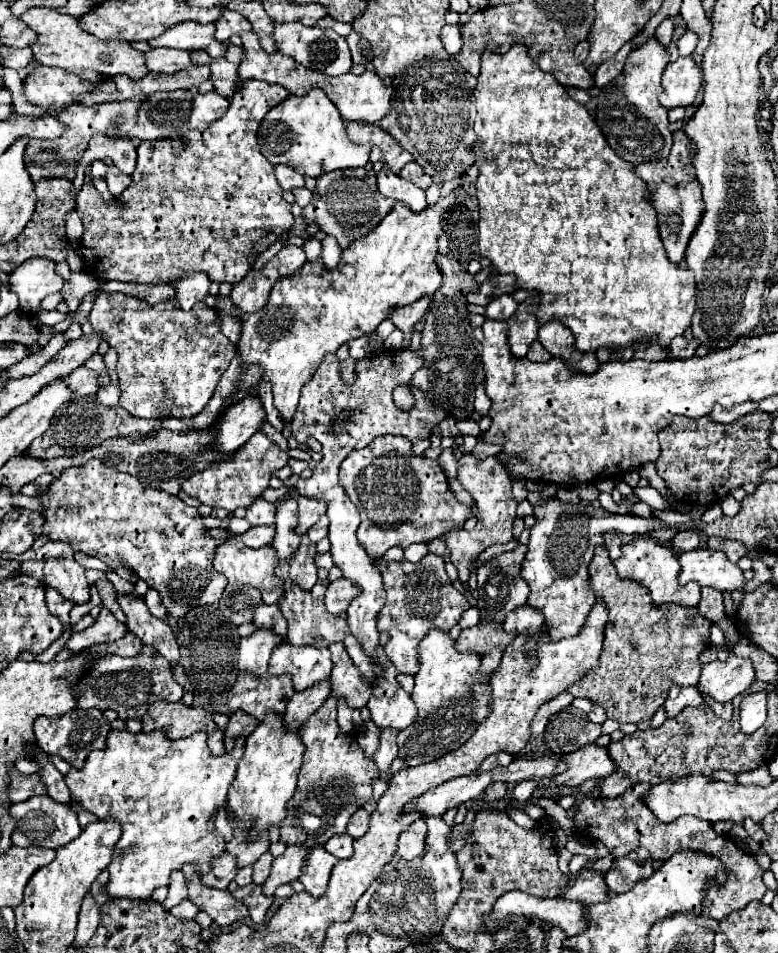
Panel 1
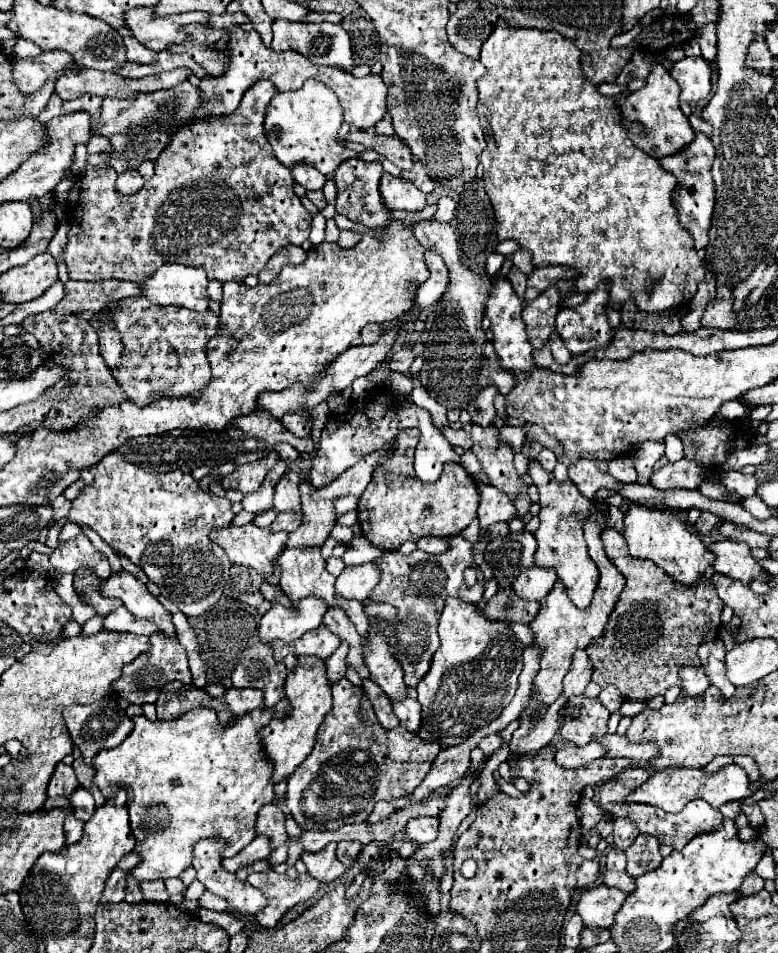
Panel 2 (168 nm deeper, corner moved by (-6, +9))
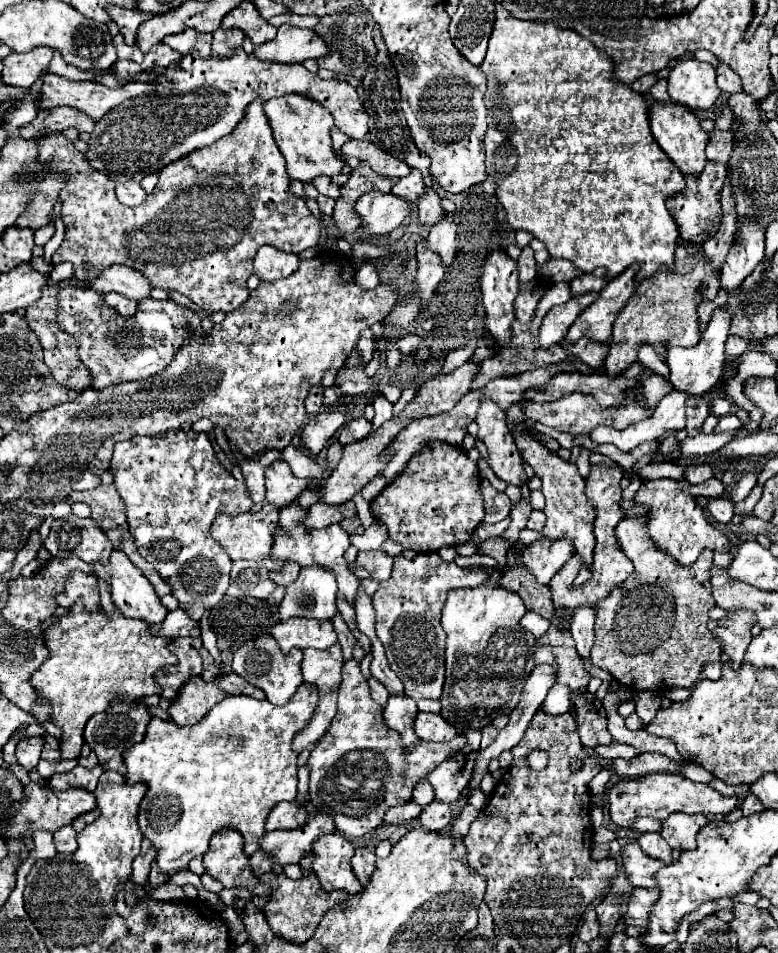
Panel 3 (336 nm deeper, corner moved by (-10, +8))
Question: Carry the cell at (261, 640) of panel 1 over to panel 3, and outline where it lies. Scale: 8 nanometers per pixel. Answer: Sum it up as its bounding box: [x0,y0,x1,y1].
[280,567,336,621]

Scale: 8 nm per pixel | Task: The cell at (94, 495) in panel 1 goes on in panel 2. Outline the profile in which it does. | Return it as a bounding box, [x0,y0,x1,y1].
[68,452,232,616]

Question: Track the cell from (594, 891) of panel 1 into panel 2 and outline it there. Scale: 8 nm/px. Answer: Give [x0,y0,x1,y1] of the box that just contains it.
[602,850,636,894]

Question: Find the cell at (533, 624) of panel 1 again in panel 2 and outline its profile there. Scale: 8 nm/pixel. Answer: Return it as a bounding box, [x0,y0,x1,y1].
[514,566,556,600]

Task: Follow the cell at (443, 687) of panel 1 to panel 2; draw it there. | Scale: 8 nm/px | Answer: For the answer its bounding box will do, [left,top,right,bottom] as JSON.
[416,598,524,748]

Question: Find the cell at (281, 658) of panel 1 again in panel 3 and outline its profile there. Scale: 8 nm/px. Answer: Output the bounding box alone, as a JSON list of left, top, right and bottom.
[272,619,336,653]

